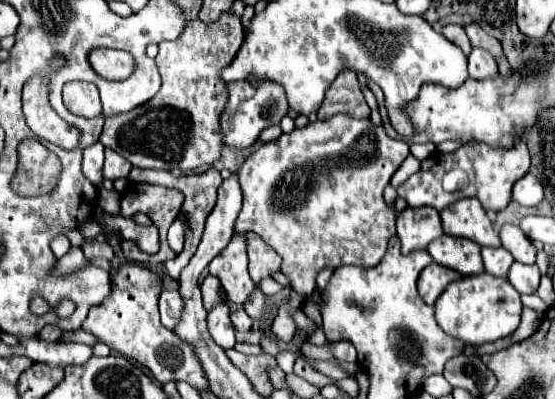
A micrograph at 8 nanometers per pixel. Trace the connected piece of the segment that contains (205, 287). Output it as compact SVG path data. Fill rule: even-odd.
M207 275L201 283L201 295L203 295L203 303L207 311L219 301L219 285L221 285L219 279L213 275Z

